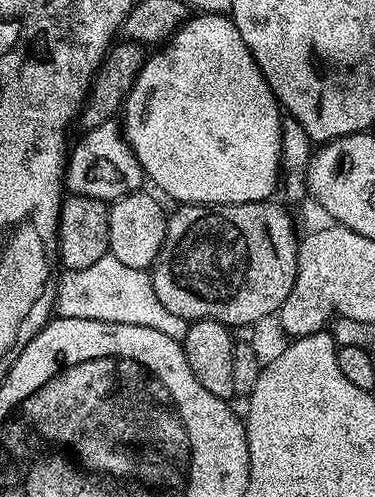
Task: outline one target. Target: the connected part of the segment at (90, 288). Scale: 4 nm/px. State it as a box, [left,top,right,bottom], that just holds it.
[54,254,189,342]

